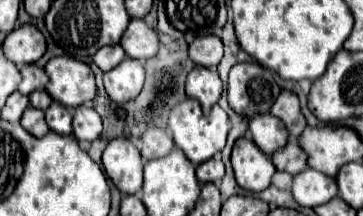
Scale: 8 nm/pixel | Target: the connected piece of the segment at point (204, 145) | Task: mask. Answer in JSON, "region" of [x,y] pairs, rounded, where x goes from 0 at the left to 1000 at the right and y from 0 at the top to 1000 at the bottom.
{"region":[[[512,458],[512,468],[490,477],[490,486],[474,505],[468,551],[463,551],[463,588],[468,588],[468,606],[474,606],[479,662],[507,699],[507,718],[512,718],[534,764],[551,764],[551,755],[573,745],[590,708],[601,708],[601,699],[617,690],[617,671],[623,671],[623,625],[628,625],[628,597],[634,597],[634,560],[628,560],[628,532],[617,523],[617,505],[612,505],[606,486],[590,486],[590,495],[579,505],[579,523],[562,532],[545,468]]]}

